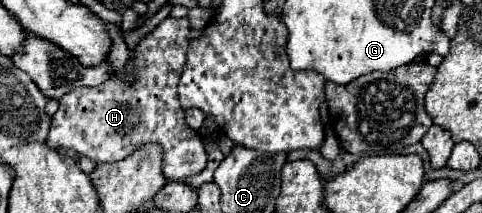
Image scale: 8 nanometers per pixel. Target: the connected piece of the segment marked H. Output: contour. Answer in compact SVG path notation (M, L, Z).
M168 17L148 37L144 37L140 41L140 45L134 49L134 53L130 53L130 55L134 55L136 83L128 85L128 83L120 81L120 75L124 73L124 71L120 71L120 73L114 73L100 87L80 87L76 91L64 95L64 99L60 99L60 109L52 117L48 145L72 149L80 155L90 157L94 163L114 163L114 161L122 161L124 157L128 157L132 151L140 149L142 145L160 143L164 147L164 167L162 169L170 181L182 181L186 177L200 173L206 167L208 153L206 153L198 133L186 125L184 111L178 103L178 91L176 91L182 69L184 69L188 43L190 43L186 37L188 33L190 33L190 27L188 27L186 17L172 19L172 25L170 25L170 17Z

